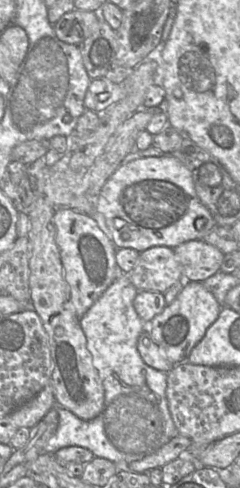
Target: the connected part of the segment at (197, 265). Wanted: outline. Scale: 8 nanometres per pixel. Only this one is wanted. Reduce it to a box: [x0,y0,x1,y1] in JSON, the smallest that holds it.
[173,240,224,282]

